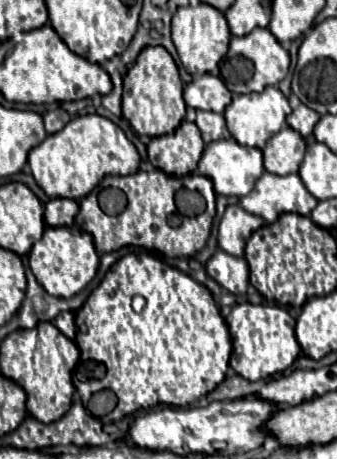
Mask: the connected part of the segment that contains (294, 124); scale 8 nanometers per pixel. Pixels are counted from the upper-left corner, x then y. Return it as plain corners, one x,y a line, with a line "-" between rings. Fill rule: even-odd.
299,104
289,116
287,116
287,124
291,126
291,128
295,128
301,136
309,136
311,132
313,132
313,126
317,124
317,120
319,120
319,114
315,112
315,110
311,110
311,108
307,108
305,104

